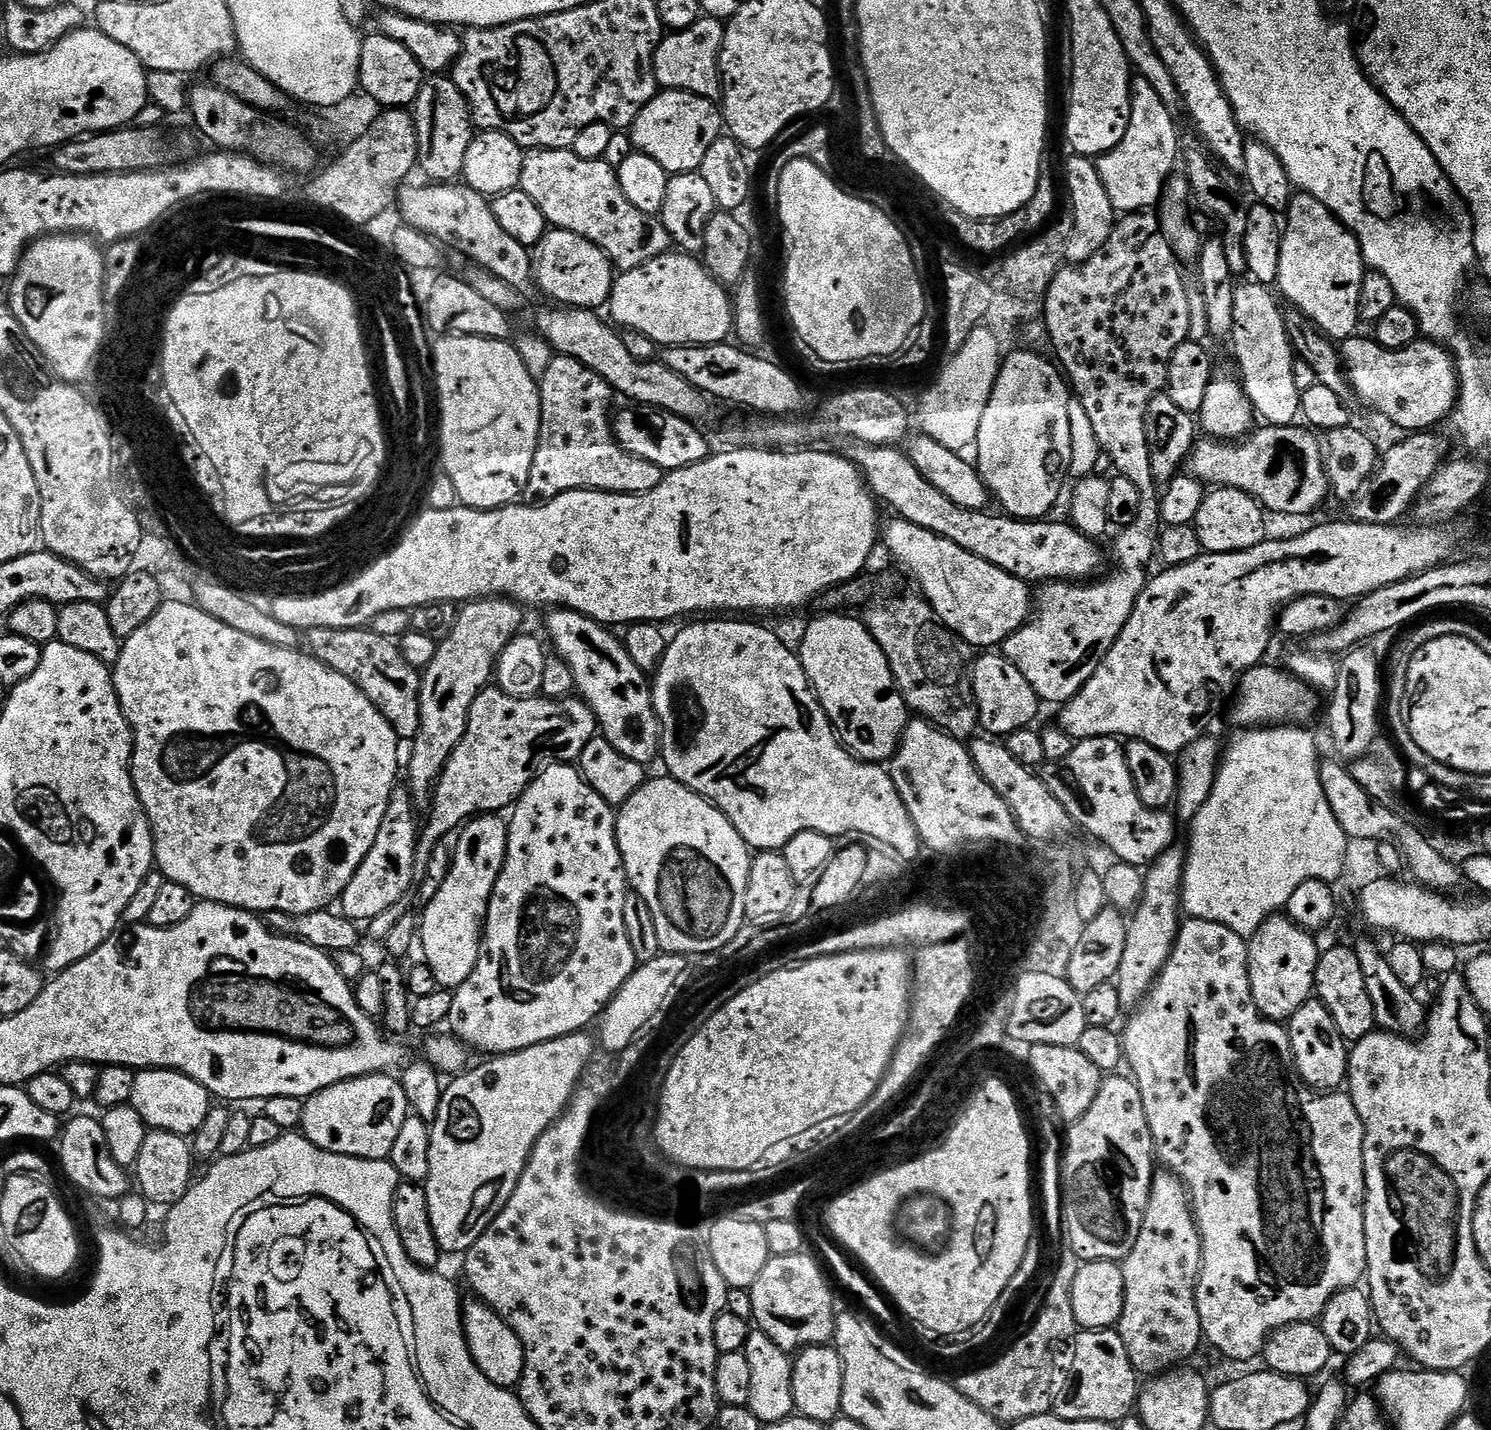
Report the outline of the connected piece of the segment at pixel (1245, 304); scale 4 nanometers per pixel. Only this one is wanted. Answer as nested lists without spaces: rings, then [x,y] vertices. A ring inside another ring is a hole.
[[[1247,282],[1237,285],[1234,300],[1234,326],[1230,343],[1236,351],[1239,379],[1250,398],[1252,411],[1265,425],[1286,428],[1301,419],[1300,391],[1294,384],[1293,344],[1284,325],[1277,297],[1267,285]]]

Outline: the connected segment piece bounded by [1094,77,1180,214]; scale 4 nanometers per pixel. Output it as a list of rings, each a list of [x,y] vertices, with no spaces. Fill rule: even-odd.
[[[1135,77],[1131,88],[1130,126],[1114,150],[1094,160],[1106,194],[1117,213],[1147,212],[1159,205],[1168,177],[1173,175],[1175,168],[1172,167],[1176,162],[1178,164],[1176,147],[1180,140],[1176,137],[1176,123],[1175,117],[1163,105],[1162,98],[1151,89],[1150,82]]]

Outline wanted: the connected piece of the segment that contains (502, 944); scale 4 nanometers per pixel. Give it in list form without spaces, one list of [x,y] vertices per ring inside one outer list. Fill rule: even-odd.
[[[551,764],[548,769],[542,773],[541,776],[536,777],[533,780],[532,785],[520,795],[519,800],[516,801],[514,807],[511,809],[510,815],[512,820],[507,821],[508,825],[508,853],[504,859],[504,865],[502,866],[502,874],[496,879],[496,885],[492,891],[492,897],[490,898],[490,906],[488,907],[488,913],[486,918],[482,921],[482,935],[480,937],[480,957],[478,962],[474,966],[474,970],[470,974],[470,978],[466,978],[466,982],[462,982],[462,986],[452,992],[452,1005],[450,1006],[450,1014],[448,1015],[446,1024],[449,1028],[451,1035],[455,1036],[457,1040],[461,1040],[464,1045],[469,1049],[475,1050],[477,1048],[480,1052],[488,1052],[484,1054],[503,1054],[506,1052],[517,1052],[522,1050],[526,1046],[538,1046],[542,1042],[550,1042],[554,1038],[562,1038],[563,1036],[569,1036],[575,1032],[583,1032],[589,1026],[588,1023],[595,1021],[603,1012],[608,1003],[611,1002],[618,994],[618,990],[624,983],[630,978],[630,974],[636,971],[638,965],[634,958],[634,950],[630,950],[630,938],[626,938],[626,921],[622,918],[622,909],[626,907],[626,898],[630,895],[630,885],[628,882],[628,876],[624,872],[624,863],[622,862],[622,854],[620,853],[620,847],[616,841],[616,812],[613,805],[606,803],[601,796],[596,793],[589,784],[584,781],[583,776],[580,774],[579,767],[572,764]]]

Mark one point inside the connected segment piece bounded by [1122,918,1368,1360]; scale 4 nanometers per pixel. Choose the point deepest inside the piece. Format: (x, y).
(1275, 1169)

